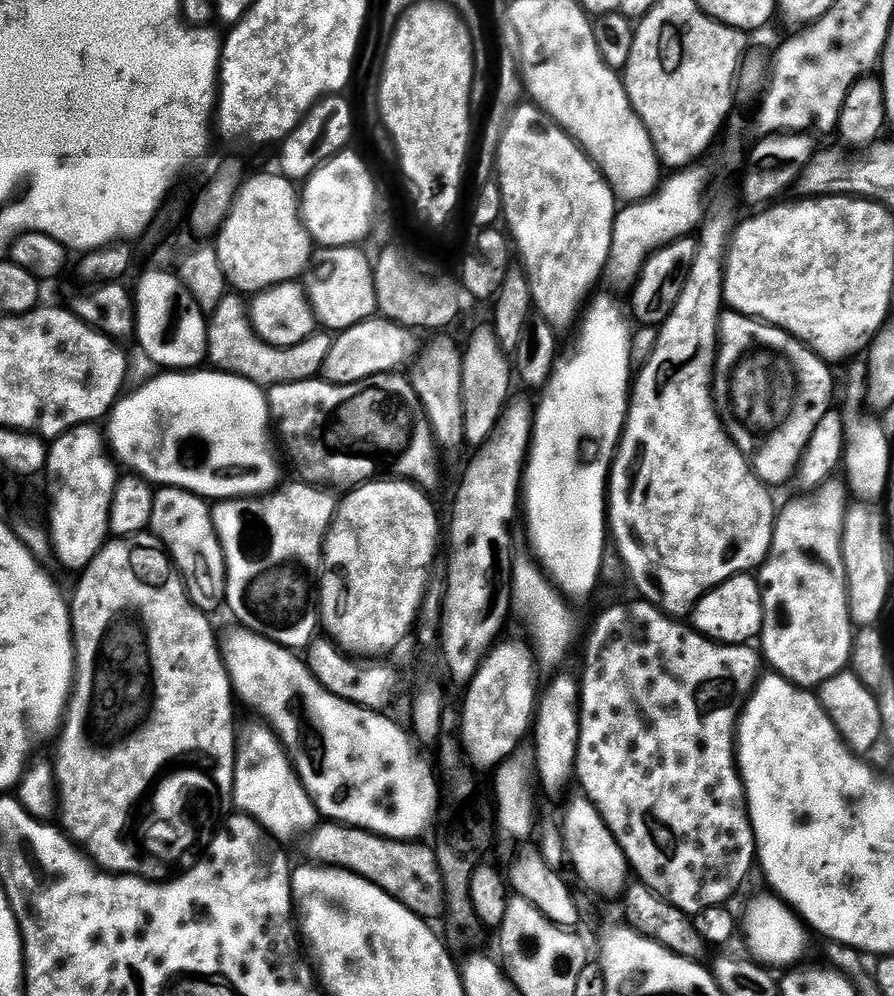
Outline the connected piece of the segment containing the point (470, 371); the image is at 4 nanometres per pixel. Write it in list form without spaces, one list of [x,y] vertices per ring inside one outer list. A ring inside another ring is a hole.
[[[495,327],[476,328],[468,345],[463,345],[462,355],[462,414],[464,415],[464,438],[472,446],[485,444],[495,430],[501,414],[510,399],[508,391],[514,384],[514,368],[504,347],[498,342]]]

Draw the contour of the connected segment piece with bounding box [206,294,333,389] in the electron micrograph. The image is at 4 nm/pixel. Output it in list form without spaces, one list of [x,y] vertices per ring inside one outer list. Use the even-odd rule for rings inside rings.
[[[240,294],[225,295],[207,321],[207,363],[217,372],[229,372],[231,376],[246,378],[265,389],[275,384],[293,384],[319,377],[324,370],[326,354],[330,354],[333,337],[327,331],[317,330],[310,338],[298,342],[298,346],[279,348],[270,346],[258,334],[248,317],[249,305]]]

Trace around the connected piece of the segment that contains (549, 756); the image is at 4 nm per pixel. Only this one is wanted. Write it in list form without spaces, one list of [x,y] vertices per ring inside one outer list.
[[[570,676],[556,677],[541,693],[534,712],[534,770],[541,790],[550,798],[558,798],[575,773],[577,743],[580,741],[579,683]]]

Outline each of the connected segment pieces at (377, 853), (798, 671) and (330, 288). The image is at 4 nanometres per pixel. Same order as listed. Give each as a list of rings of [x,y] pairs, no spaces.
[[[324,822],[312,831],[307,837],[306,843],[308,843],[309,854],[313,856],[309,857],[317,865],[340,868],[344,872],[352,872],[355,876],[366,878],[366,882],[386,890],[386,894],[390,894],[390,898],[402,902],[402,906],[406,906],[414,914],[423,916],[429,922],[435,921],[435,916],[440,918],[445,915],[443,878],[439,872],[439,863],[436,861],[435,851],[429,845],[427,848],[424,842],[391,840],[385,836],[375,836],[364,828],[352,828],[349,824]]]
[[[829,478],[818,488],[792,500],[779,509],[772,549],[758,569],[764,630],[762,656],[772,663],[771,671],[805,690],[815,689],[834,674],[845,671],[852,659],[854,625],[848,609],[847,576],[843,564],[843,530],[850,496],[845,485]]]
[[[360,246],[321,247],[313,251],[312,262],[306,273],[308,297],[312,308],[316,311],[316,319],[325,329],[336,334],[358,322],[373,319],[378,312],[374,260],[362,249]]]

